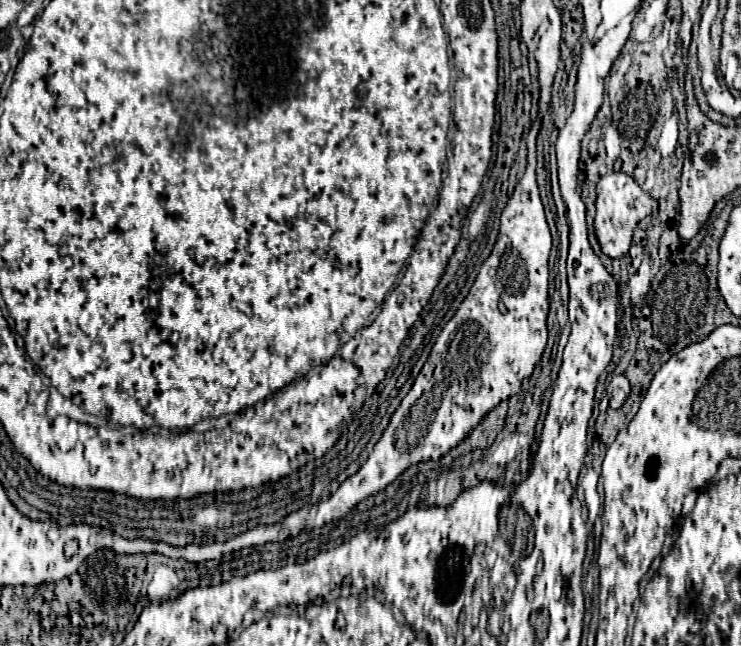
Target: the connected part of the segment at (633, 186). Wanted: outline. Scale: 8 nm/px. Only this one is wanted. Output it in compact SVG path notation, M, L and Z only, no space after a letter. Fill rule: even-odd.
M611 173L601 177L597 185L597 215L595 215L595 235L603 253L609 257L621 257L631 247L631 235L637 223L657 209L657 203L635 183L631 175Z

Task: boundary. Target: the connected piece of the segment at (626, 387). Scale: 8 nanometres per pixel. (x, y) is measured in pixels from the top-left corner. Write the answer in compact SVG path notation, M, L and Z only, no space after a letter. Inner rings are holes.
M615 375L615 377L611 379L609 387L607 387L609 405L611 405L613 409L619 409L619 407L625 403L625 399L627 399L627 395L629 395L630 392L631 386L629 381L627 381L627 377L625 377L625 375Z

